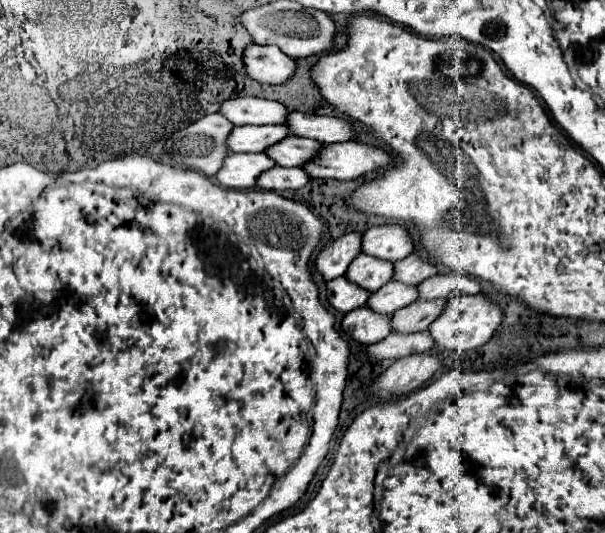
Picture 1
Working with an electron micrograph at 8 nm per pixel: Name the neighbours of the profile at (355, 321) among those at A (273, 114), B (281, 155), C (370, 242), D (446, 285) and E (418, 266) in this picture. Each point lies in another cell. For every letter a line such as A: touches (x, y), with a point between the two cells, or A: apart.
A: apart
B: apart
C: apart
D: apart
E: apart

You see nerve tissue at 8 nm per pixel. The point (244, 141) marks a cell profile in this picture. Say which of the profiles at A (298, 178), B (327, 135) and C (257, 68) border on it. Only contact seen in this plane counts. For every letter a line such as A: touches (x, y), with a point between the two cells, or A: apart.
A: apart
B: touches (288, 128)
C: apart

